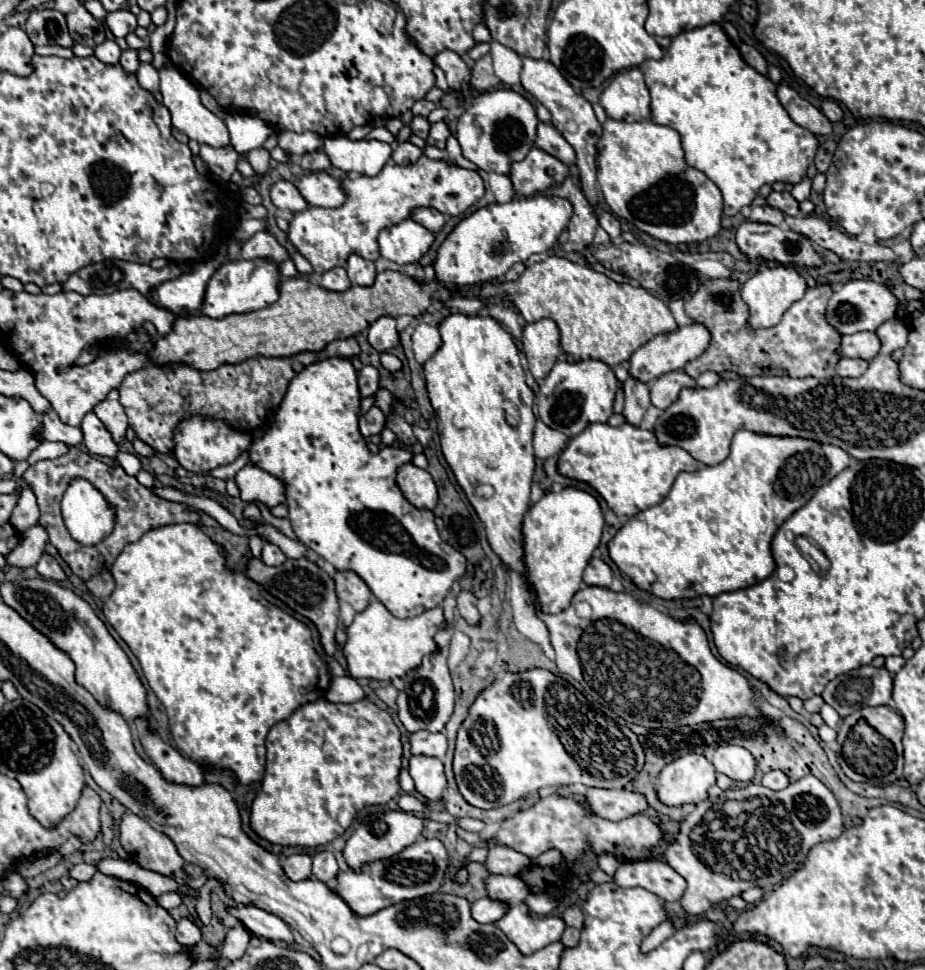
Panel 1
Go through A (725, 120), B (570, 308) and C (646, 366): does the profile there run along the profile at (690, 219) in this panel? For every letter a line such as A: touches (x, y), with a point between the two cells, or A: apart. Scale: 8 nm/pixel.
A: touches (690, 164)
B: apart
C: apart

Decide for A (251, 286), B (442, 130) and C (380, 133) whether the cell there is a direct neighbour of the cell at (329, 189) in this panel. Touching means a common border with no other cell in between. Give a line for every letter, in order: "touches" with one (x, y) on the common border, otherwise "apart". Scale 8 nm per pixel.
A: apart
B: apart
C: apart

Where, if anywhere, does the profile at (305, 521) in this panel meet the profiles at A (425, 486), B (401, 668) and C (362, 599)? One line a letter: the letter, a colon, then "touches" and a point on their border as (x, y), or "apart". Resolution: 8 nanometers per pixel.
A: touches (403, 493)
B: touches (406, 616)
C: touches (359, 577)

